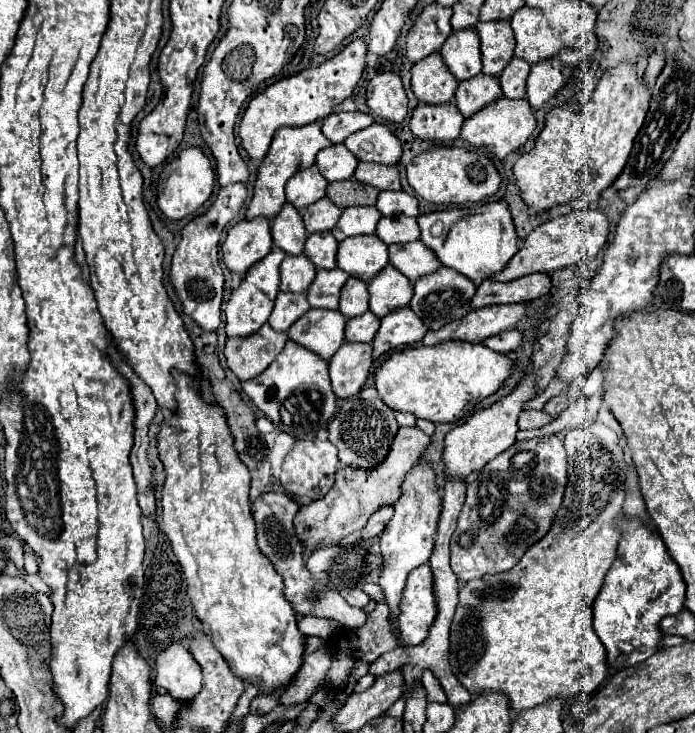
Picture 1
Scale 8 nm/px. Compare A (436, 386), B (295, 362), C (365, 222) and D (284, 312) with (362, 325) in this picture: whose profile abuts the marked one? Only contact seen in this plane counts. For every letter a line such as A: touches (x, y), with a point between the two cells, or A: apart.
A: apart
B: apart
C: apart
D: apart

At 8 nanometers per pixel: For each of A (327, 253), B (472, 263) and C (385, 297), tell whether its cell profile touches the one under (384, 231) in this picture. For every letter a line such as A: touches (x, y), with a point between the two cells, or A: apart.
A: apart
B: touches (419, 227)
C: apart

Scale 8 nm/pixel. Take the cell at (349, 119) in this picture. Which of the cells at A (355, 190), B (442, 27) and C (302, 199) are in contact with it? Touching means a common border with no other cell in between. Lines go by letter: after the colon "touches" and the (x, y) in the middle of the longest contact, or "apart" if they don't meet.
A: apart
B: apart
C: apart

